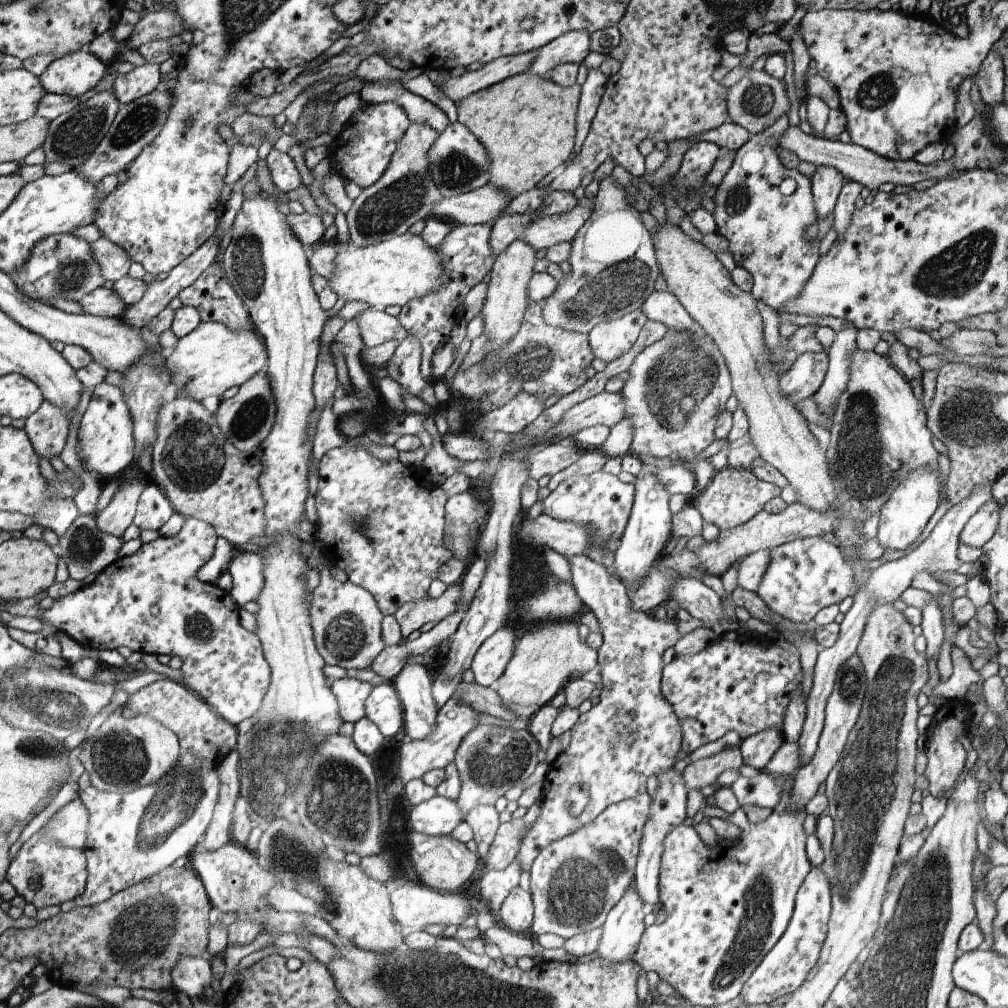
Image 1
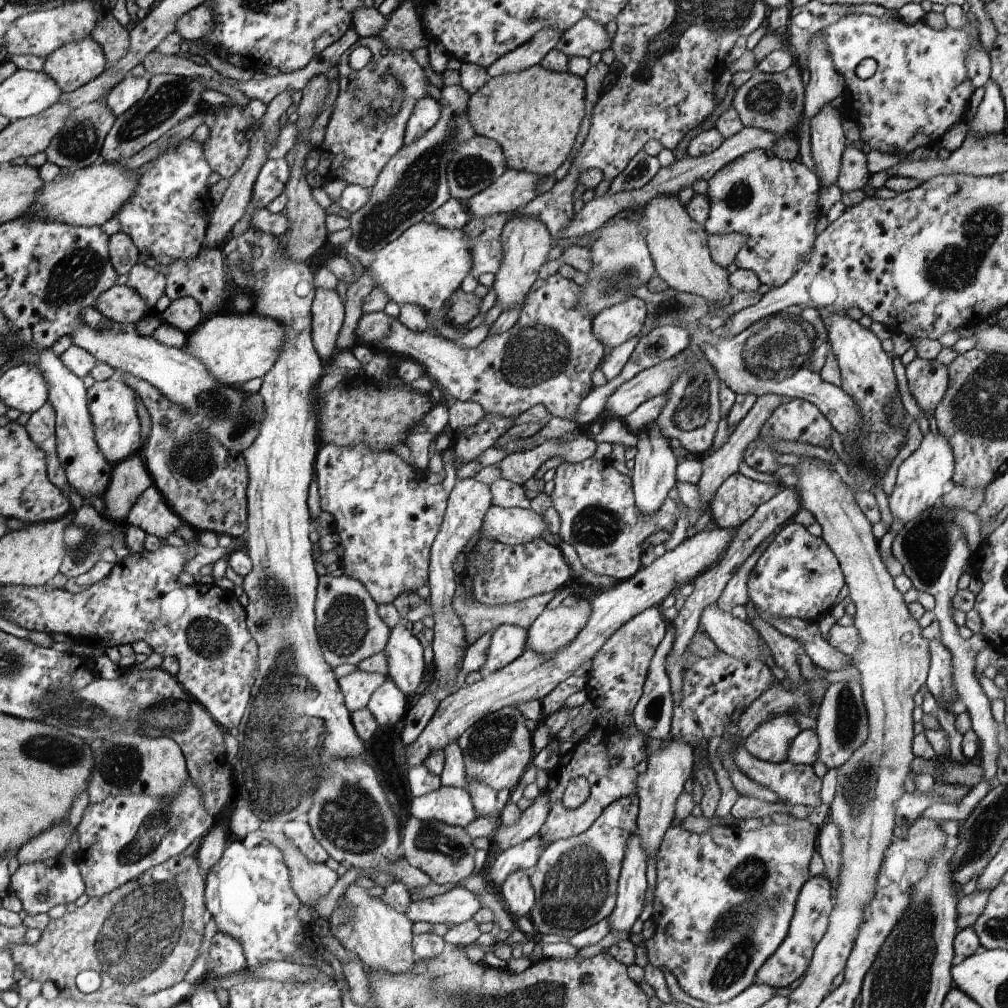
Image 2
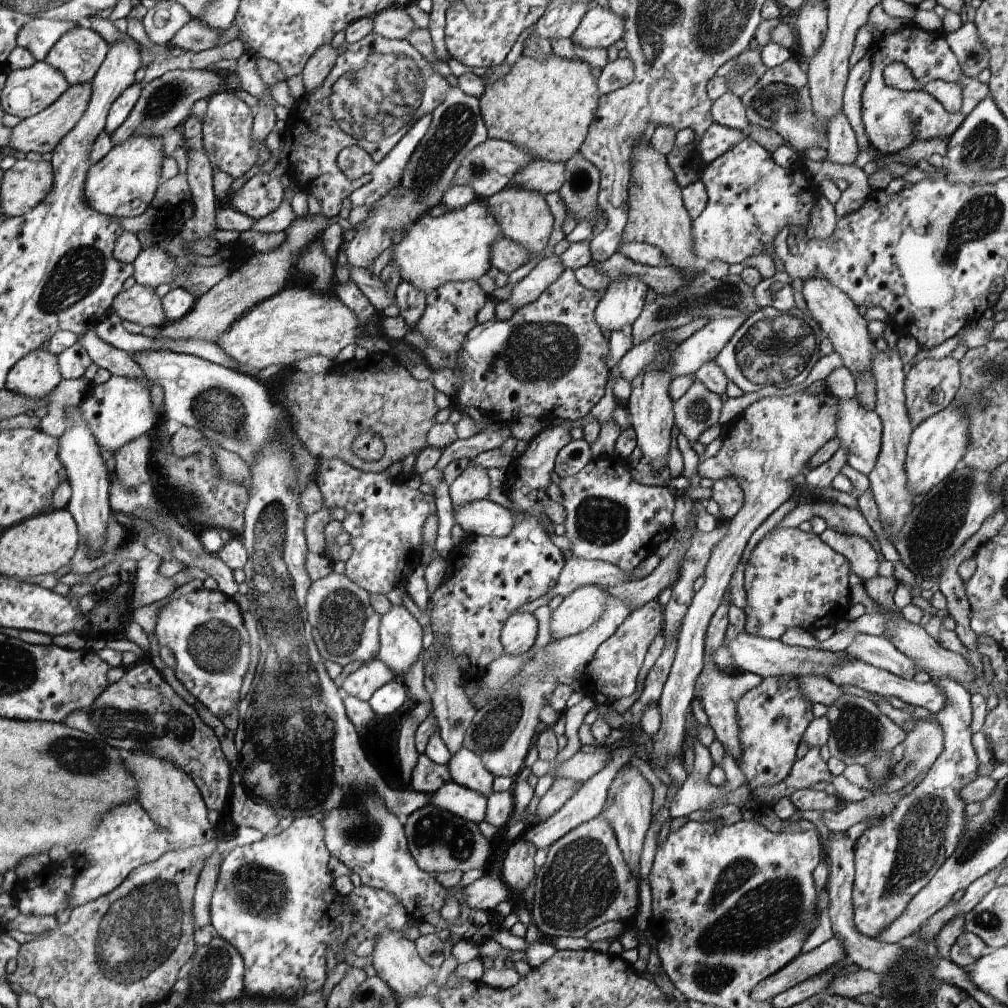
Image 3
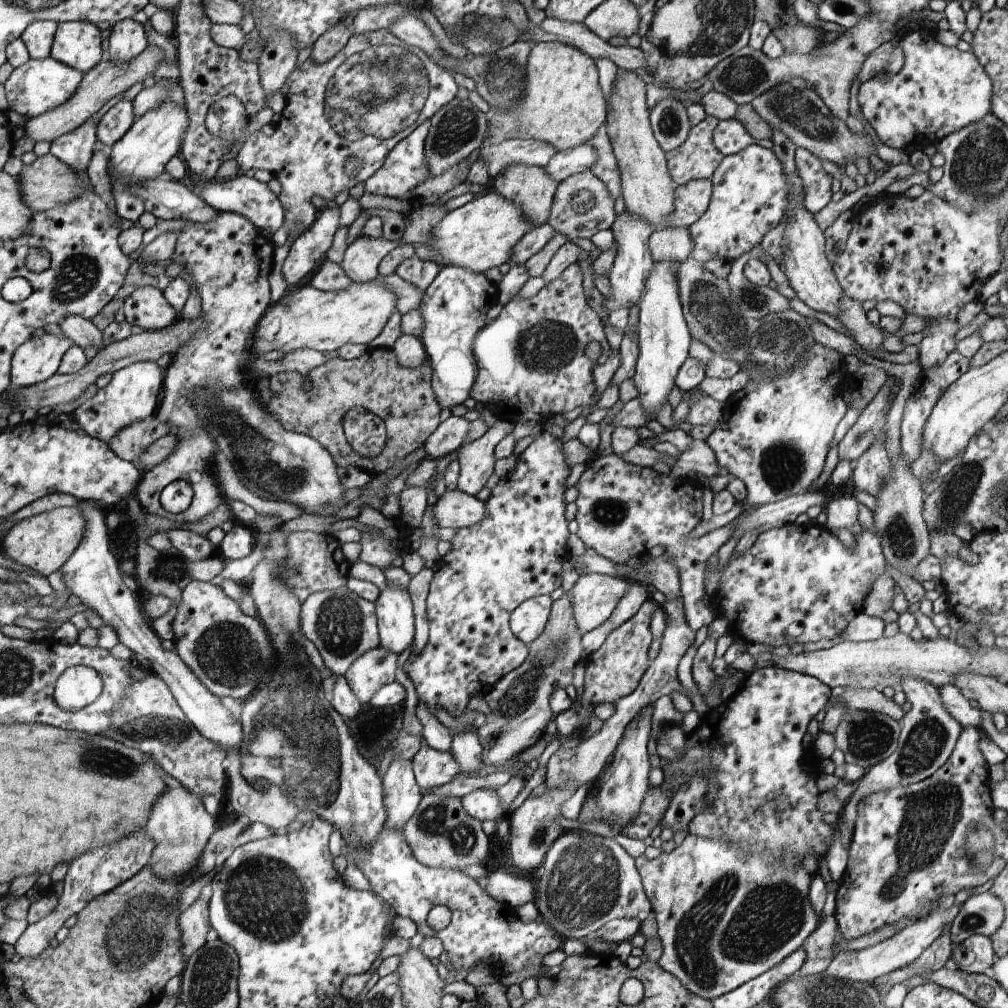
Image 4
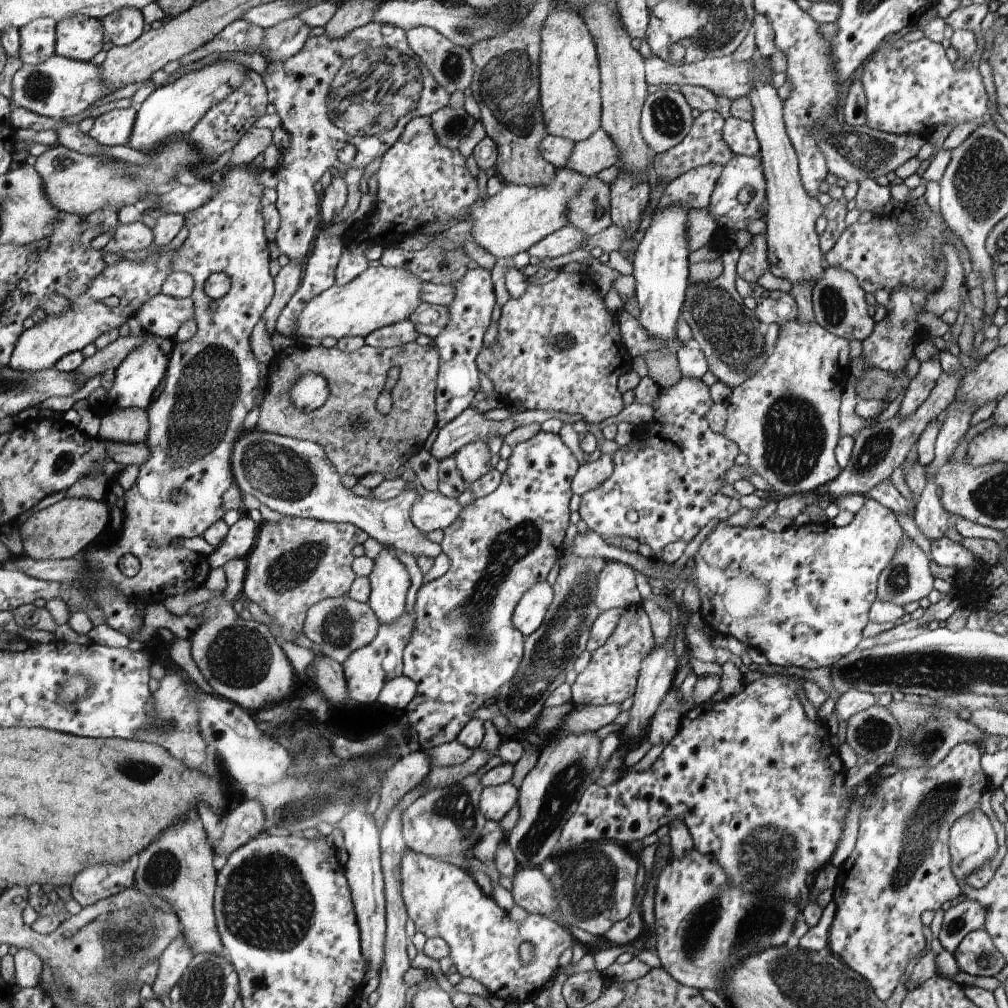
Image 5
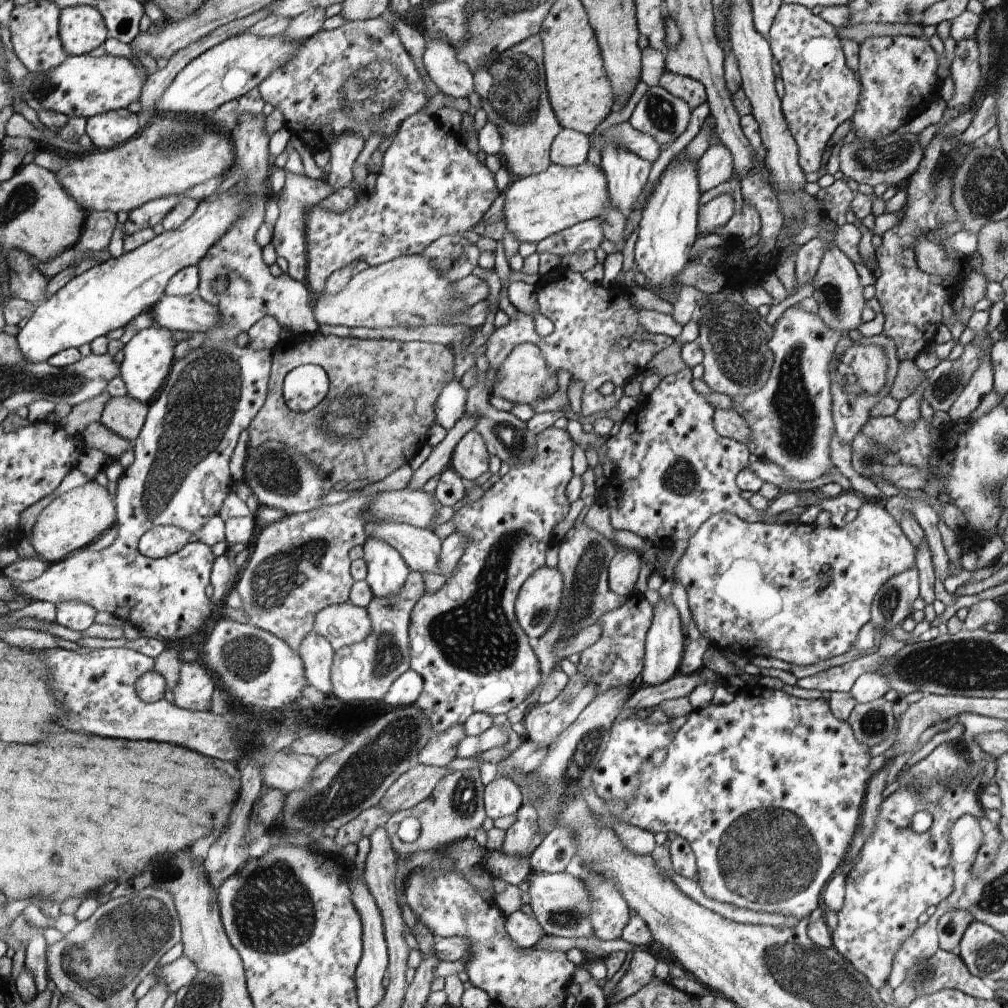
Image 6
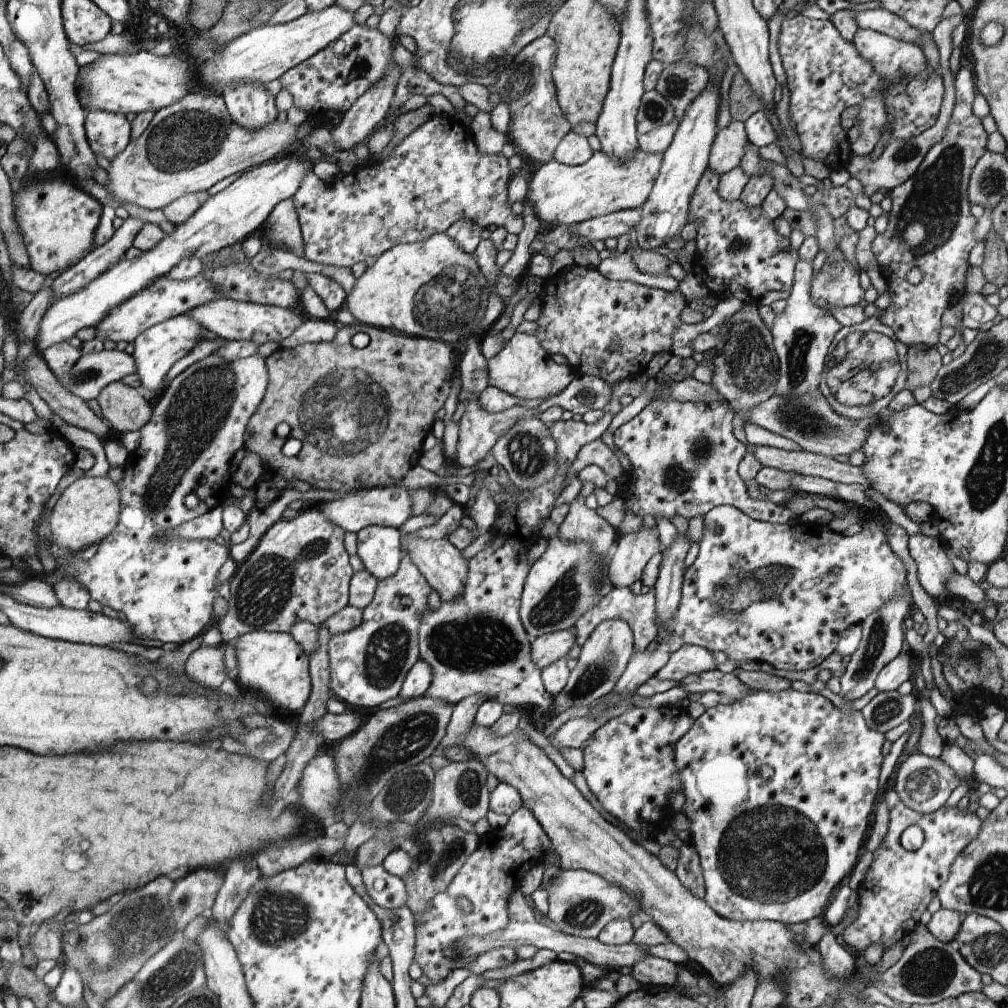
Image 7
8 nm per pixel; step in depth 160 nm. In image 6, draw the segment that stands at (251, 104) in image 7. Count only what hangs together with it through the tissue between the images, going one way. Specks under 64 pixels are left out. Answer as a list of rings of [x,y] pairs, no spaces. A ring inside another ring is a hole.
[[[242,113],[237,120],[237,125],[233,128],[233,142],[235,150],[235,164],[229,174],[235,172],[238,168],[244,170],[244,178],[237,182],[230,190],[234,189],[235,193],[241,193],[242,191],[248,193],[253,200],[249,203],[251,210],[242,217],[239,221],[235,222],[235,225],[231,226],[231,229],[214,245],[212,246],[210,252],[207,256],[203,258],[196,266],[199,270],[199,285],[196,292],[207,302],[213,305],[218,306],[221,312],[221,320],[219,324],[207,331],[207,340],[205,343],[196,350],[187,354],[182,360],[176,361],[174,366],[171,366],[171,376],[168,377],[168,382],[164,383],[164,388],[160,391],[160,394],[157,395],[154,402],[149,403],[150,412],[147,413],[146,424],[143,426],[143,430],[140,432],[139,436],[135,438],[133,443],[134,450],[134,462],[131,466],[125,469],[123,475],[118,479],[118,485],[116,488],[116,526],[118,526],[118,535],[110,544],[110,546],[98,551],[91,552],[91,550],[84,548],[77,550],[74,553],[71,553],[70,556],[66,557],[63,561],[58,561],[57,563],[51,563],[49,567],[33,581],[28,581],[25,583],[14,583],[17,591],[26,597],[30,597],[32,600],[36,601],[50,601],[51,603],[58,604],[60,601],[80,601],[89,604],[90,606],[95,607],[97,612],[103,611],[108,612],[108,614],[113,614],[114,616],[122,619],[124,622],[130,622],[132,626],[138,629],[140,637],[146,637],[151,639],[158,639],[159,641],[166,640],[182,640],[182,638],[190,638],[192,634],[196,634],[208,620],[210,616],[210,599],[209,596],[206,596],[206,588],[210,584],[211,572],[213,569],[213,564],[215,562],[215,556],[212,553],[210,545],[207,545],[205,542],[195,541],[191,543],[186,543],[186,546],[183,546],[178,552],[170,554],[170,556],[165,556],[162,558],[151,559],[150,557],[145,557],[143,554],[140,554],[138,550],[138,540],[140,537],[150,530],[150,527],[156,525],[176,525],[177,527],[182,527],[190,531],[190,528],[200,528],[204,524],[204,520],[207,518],[212,518],[214,515],[219,514],[222,503],[224,499],[232,492],[232,474],[230,474],[230,468],[228,468],[228,460],[236,448],[236,442],[238,442],[238,436],[242,434],[242,430],[248,428],[248,424],[258,416],[259,411],[262,410],[263,405],[266,404],[267,393],[270,392],[270,358],[256,358],[256,351],[248,350],[245,347],[239,347],[235,344],[235,338],[242,334],[242,332],[247,332],[252,325],[256,324],[262,317],[273,316],[282,326],[292,328],[293,332],[305,333],[315,333],[319,327],[319,323],[315,319],[314,309],[312,307],[312,300],[306,290],[306,284],[296,279],[292,279],[289,274],[282,274],[279,277],[274,278],[270,272],[268,272],[268,266],[262,262],[260,258],[260,246],[256,242],[256,232],[258,232],[260,225],[264,223],[264,215],[266,212],[267,201],[270,198],[271,194],[269,191],[269,180],[268,180],[268,142],[270,140],[269,134],[265,129],[265,120],[266,117],[263,113],[253,115],[252,113]],[[219,278],[225,278],[228,282],[226,290],[222,292],[216,292],[211,289],[211,284],[214,280]]]

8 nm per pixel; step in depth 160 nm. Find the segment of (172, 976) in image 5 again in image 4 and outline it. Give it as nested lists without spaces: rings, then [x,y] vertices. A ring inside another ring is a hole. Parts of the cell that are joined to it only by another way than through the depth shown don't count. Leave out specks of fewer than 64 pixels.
[[[207,888],[190,906],[179,920],[182,932],[183,958],[188,959],[207,942],[206,933],[211,928],[209,923],[209,897],[213,892]]]

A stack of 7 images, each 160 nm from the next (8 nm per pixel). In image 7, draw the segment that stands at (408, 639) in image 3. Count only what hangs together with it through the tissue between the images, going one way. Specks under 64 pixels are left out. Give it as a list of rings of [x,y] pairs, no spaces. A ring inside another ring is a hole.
[[[372,525],[356,533],[357,556],[377,580],[394,576],[405,552],[401,550],[401,534],[397,528]]]

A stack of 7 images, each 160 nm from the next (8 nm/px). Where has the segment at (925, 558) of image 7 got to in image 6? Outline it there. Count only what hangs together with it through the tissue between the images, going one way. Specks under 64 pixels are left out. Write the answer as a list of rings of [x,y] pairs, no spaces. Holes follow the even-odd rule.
[[[874,501],[866,502],[858,510],[856,518],[843,527],[834,527],[832,524],[828,528],[821,528],[815,524],[804,523],[768,523],[768,522],[748,522],[736,514],[716,513],[707,521],[703,522],[699,530],[690,538],[687,549],[678,566],[673,580],[678,581],[686,589],[688,606],[691,618],[696,623],[700,636],[706,638],[710,645],[724,652],[732,652],[736,655],[744,655],[748,658],[755,656],[771,656],[780,660],[796,664],[796,666],[812,666],[822,660],[828,660],[833,656],[838,656],[852,648],[852,642],[856,640],[858,631],[866,622],[871,619],[871,604],[880,587],[893,576],[915,566],[915,553],[925,542],[925,532],[918,524],[909,505],[902,511],[900,524],[884,509],[884,506],[874,504]]]

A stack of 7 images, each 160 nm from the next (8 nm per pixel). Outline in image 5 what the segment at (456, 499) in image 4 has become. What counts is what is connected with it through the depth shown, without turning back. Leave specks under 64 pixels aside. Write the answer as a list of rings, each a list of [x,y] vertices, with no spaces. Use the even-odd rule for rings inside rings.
[[[422,491],[411,506],[411,521],[424,533],[438,528],[445,529],[457,519],[464,507],[456,499],[444,496],[440,491]]]

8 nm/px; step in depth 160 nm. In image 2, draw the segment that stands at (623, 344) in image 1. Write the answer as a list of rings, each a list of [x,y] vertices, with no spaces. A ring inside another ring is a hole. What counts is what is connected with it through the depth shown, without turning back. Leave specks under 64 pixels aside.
[[[628,297],[626,301],[622,301],[604,309],[603,312],[595,316],[594,333],[601,343],[607,344],[614,348],[622,345],[629,338],[639,336],[647,320],[647,306],[640,297]]]

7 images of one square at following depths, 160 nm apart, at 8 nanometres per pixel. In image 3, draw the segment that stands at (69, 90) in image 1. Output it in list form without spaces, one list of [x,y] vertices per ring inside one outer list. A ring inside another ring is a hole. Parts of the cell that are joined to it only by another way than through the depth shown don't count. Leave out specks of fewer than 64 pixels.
[[[81,23],[59,38],[56,48],[47,54],[46,61],[59,70],[70,86],[91,81],[105,61],[108,44],[103,35]]]

